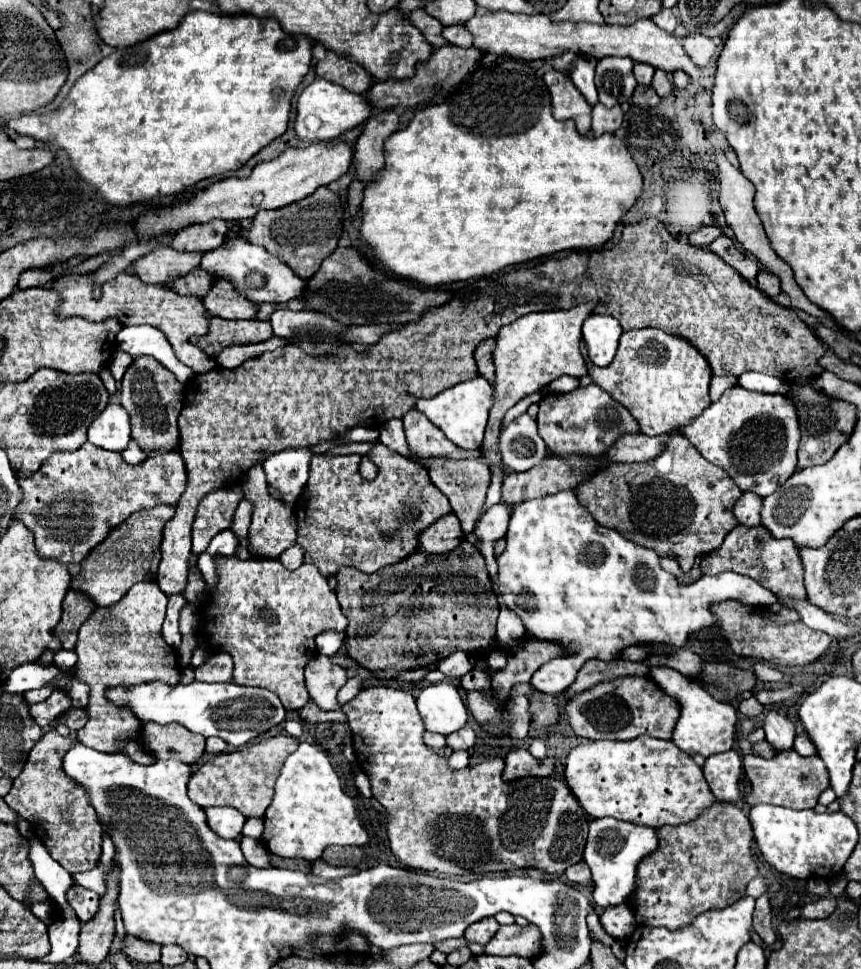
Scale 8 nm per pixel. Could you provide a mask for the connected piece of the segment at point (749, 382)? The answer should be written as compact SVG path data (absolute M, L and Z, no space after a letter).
M746 373L740 377L740 385L744 389L750 391L760 391L760 393L788 393L788 385L778 379L778 377L770 377L770 375L762 375L762 373Z

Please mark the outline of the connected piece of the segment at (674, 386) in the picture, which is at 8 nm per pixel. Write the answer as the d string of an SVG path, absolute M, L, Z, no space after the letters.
M646 327L624 331L618 353L610 365L596 367L588 361L586 367L592 383L620 401L632 417L636 417L644 435L672 431L700 415L710 405L708 385L712 371L706 357L688 339L674 337L660 329Z

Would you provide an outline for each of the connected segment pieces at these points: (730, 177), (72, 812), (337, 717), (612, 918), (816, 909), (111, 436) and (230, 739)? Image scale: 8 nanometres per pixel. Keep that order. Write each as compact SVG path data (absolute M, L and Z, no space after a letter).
M718 147L714 149L714 161L716 161L718 171L720 171L720 175L718 175L718 187L720 187L718 199L720 199L720 207L722 207L724 215L726 215L728 227L734 231L736 239L740 241L740 245L742 245L748 253L756 255L756 259L758 259L770 273L774 273L774 275L780 277L782 291L792 299L792 309L806 311L808 315L814 315L814 317L828 317L828 313L824 313L820 307L816 307L814 303L808 301L808 297L804 295L804 291L798 287L790 265L784 263L784 261L776 255L776 251L770 247L770 241L768 241L768 237L766 237L766 233L764 233L764 229L762 229L762 223L760 223L760 219L758 219L758 215L756 215L756 211L754 211L754 205L752 205L752 199L754 199L754 185L742 175L742 171L740 171L738 167L734 167L734 165L726 159L724 151L718 149Z
M48 731L30 751L22 773L14 779L14 785L4 801L30 825L34 825L36 831L42 833L38 837L42 839L52 859L56 859L68 873L74 875L96 867L104 831L98 825L98 817L86 801L86 793L82 793L82 787L70 781L70 777L66 777L62 769L66 741L70 739L58 735L56 731Z
M308 701L300 711L300 719L308 723L322 723L322 721L346 721L338 711L322 711L314 701Z
M616 905L616 907L608 907L602 915L600 915L600 923L604 927L604 931L608 935L612 935L616 941L626 941L634 927L636 927L636 919L634 913L626 907L626 905Z
M822 897L816 901L804 903L800 911L800 919L828 919L834 913L836 905L838 905L836 897Z
M110 403L88 429L90 443L114 453L122 453L130 439L130 415L120 403Z
M192 681L190 685L174 685L168 687L164 683L144 683L130 689L118 687L108 691L108 697L112 701L122 701L126 707L130 707L136 717L140 717L144 723L154 721L160 725L166 723L180 723L194 733L200 733L204 737L222 737L226 743L240 747L246 745L250 739L266 733L280 721L284 721L284 707L280 699L266 689L260 687L246 687L236 685L232 681L228 683L200 683Z

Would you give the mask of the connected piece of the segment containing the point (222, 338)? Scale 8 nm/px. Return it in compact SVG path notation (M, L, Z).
M210 317L208 333L202 337L192 337L190 343L200 347L208 357L216 359L218 353L226 347L260 343L270 337L272 337L272 327L268 321L258 321L258 319L224 321L218 317Z

